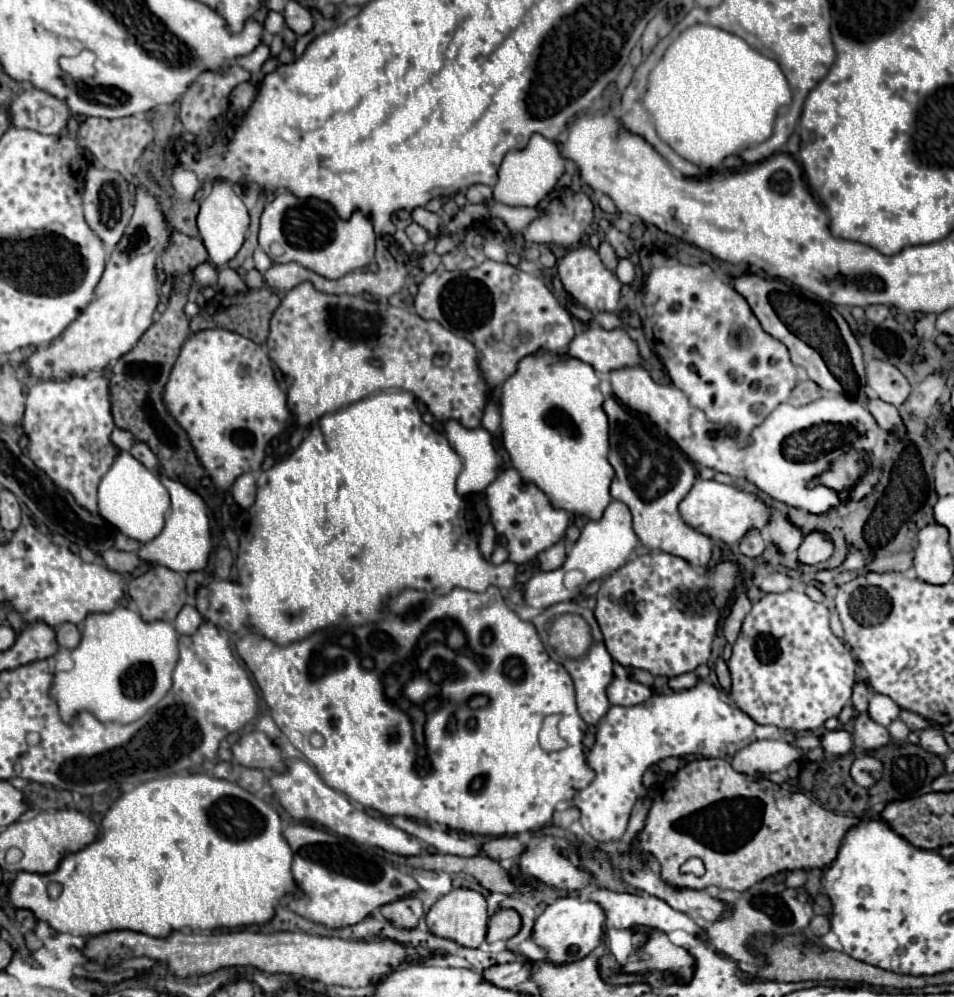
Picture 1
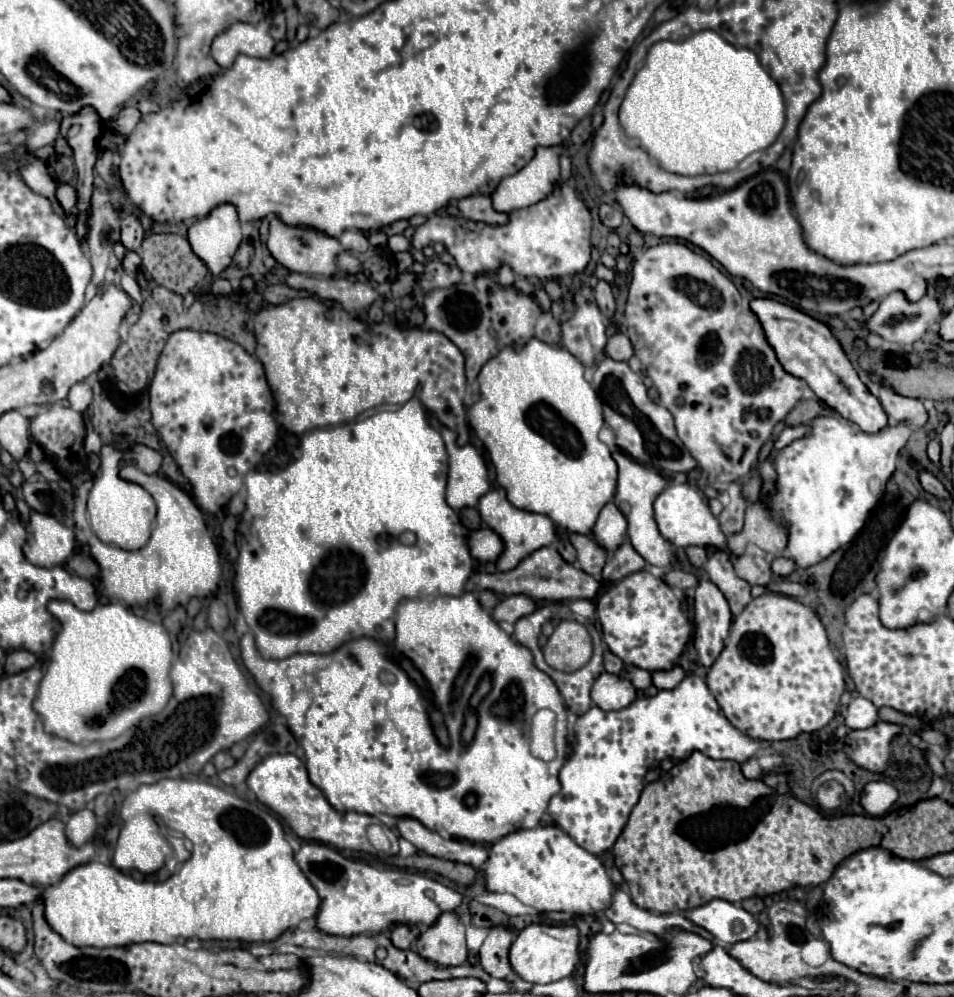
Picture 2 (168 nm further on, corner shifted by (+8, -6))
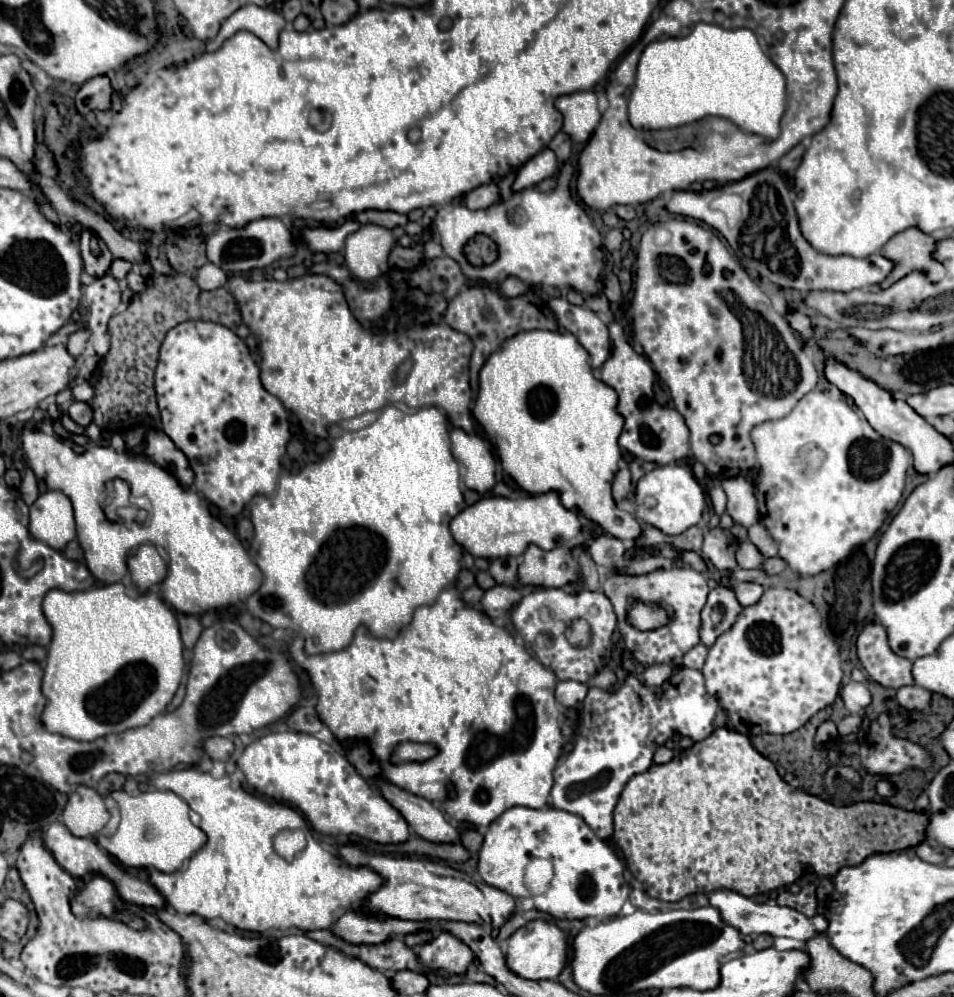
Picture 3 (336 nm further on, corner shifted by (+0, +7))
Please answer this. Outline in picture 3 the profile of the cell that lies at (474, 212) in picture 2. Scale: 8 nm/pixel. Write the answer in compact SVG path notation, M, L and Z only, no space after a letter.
M494 183L480 185L466 195L466 207L468 209L484 209L484 207L490 207L498 201L500 201L500 189Z

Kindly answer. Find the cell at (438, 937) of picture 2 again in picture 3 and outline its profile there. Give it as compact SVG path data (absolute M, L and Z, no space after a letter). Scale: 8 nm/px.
M442 931L436 939L420 947L418 959L428 969L436 969L438 973L446 975L456 975L468 969L468 965L474 961L474 955L466 943L460 943L460 939L456 939L452 933Z

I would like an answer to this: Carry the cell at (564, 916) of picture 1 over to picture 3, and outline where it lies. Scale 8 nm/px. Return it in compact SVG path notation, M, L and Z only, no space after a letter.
M534 919L524 927L520 927L510 937L506 963L520 977L538 981L538 979L556 979L566 965L566 957L568 957L568 933L550 921Z

